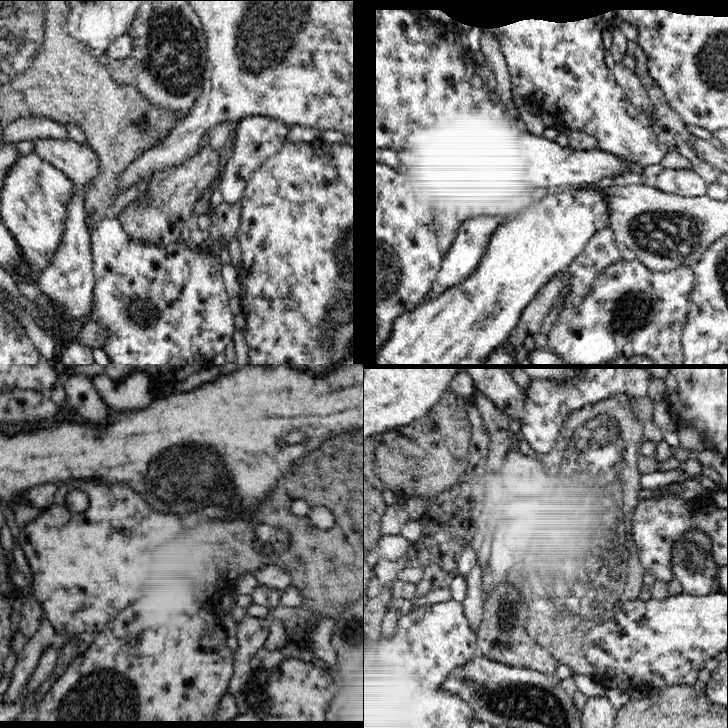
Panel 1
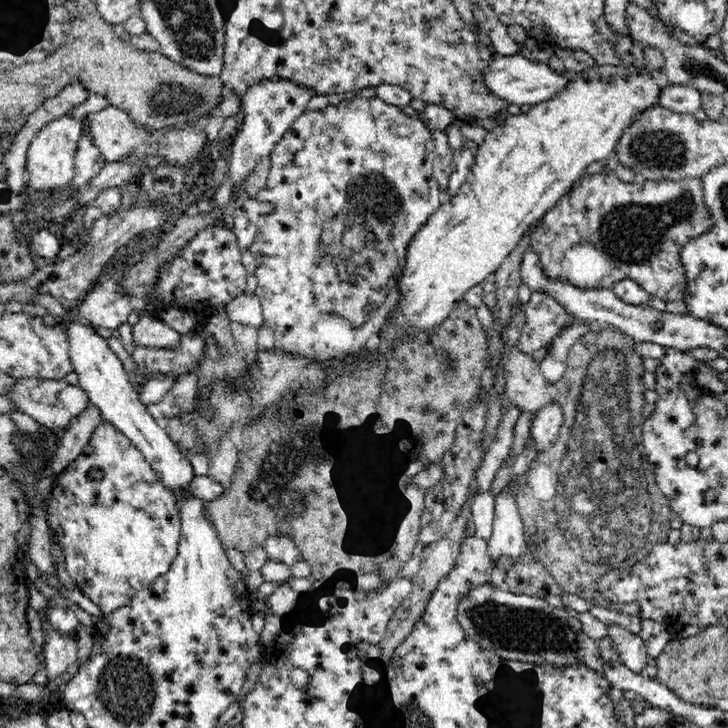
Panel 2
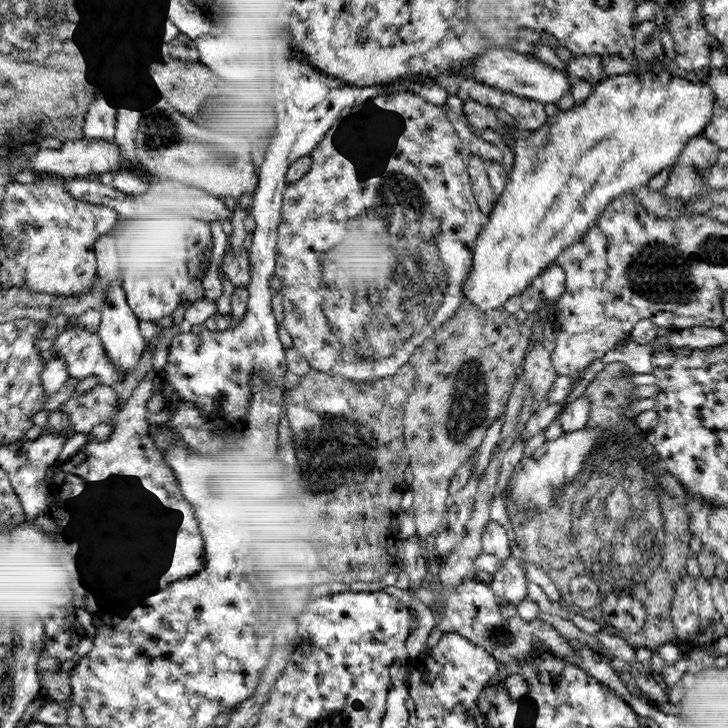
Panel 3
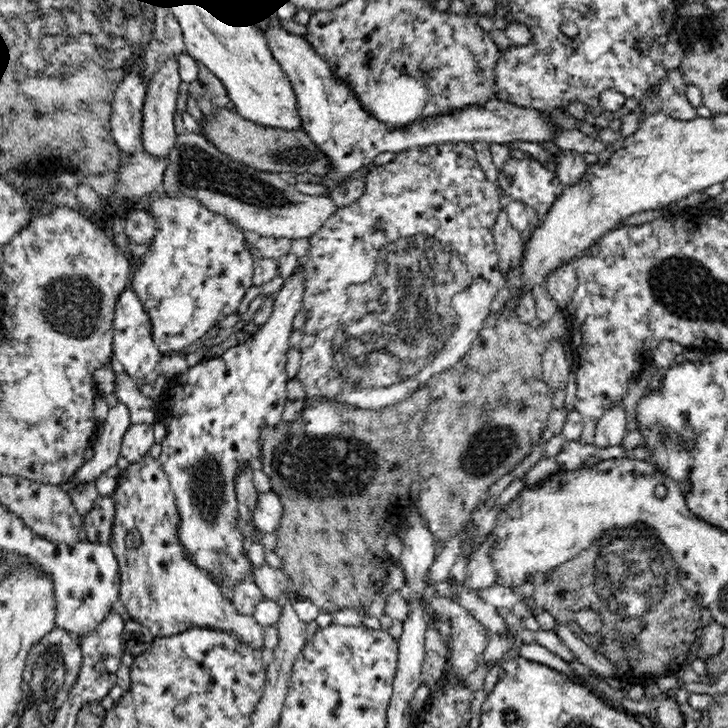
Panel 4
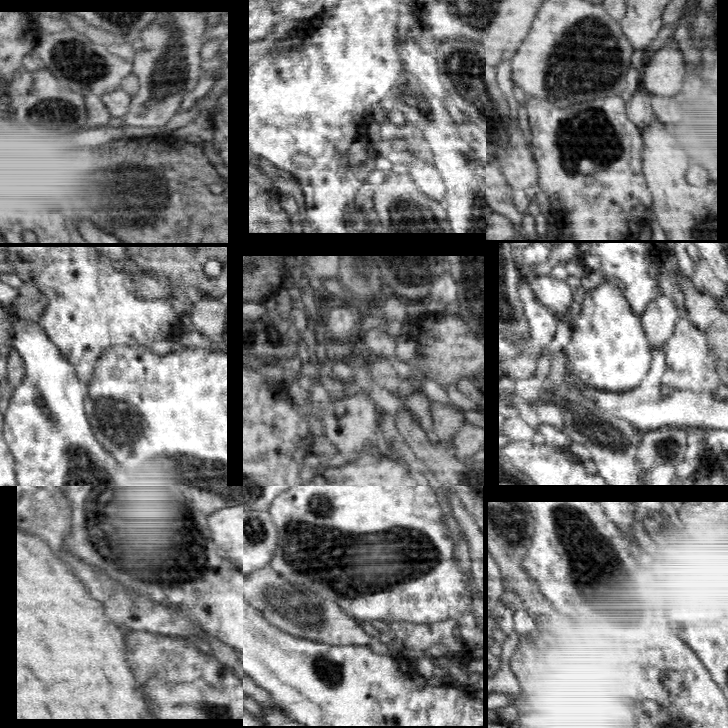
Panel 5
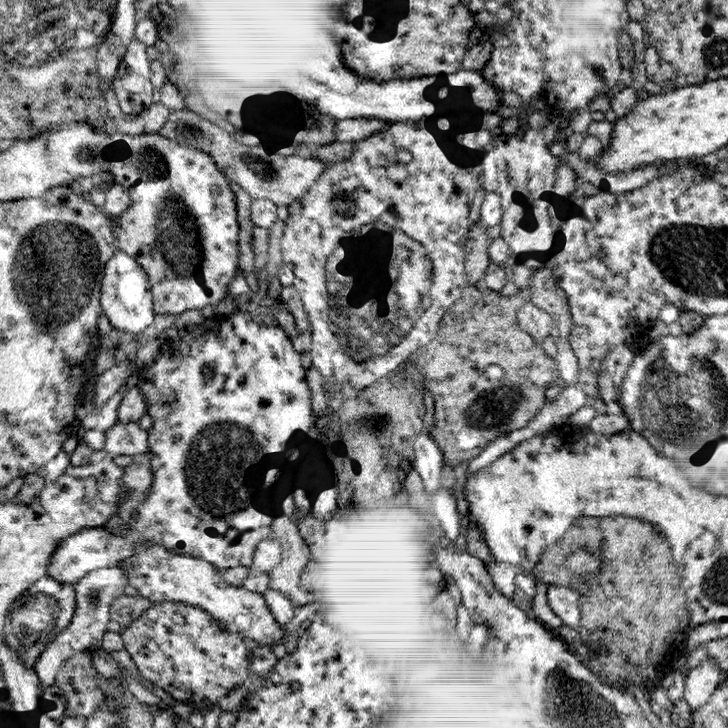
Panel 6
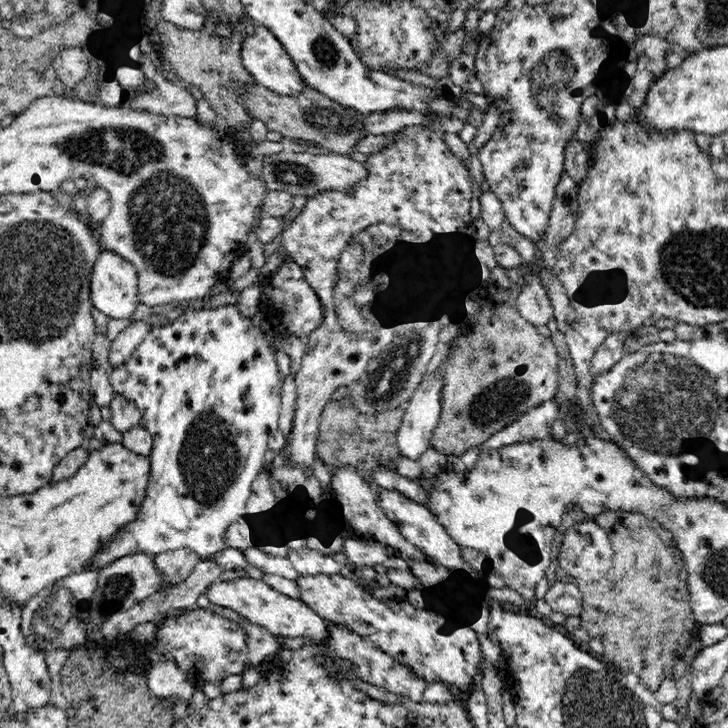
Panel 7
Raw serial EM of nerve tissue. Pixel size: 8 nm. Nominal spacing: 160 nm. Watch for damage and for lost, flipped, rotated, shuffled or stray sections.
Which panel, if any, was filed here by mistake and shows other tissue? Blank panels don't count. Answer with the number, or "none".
5

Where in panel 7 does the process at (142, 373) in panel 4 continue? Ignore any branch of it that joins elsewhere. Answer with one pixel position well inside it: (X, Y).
(114, 281)

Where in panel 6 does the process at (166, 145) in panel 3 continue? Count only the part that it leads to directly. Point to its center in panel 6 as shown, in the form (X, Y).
(262, 173)

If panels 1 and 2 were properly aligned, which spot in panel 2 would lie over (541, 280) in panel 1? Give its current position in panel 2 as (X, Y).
(536, 197)

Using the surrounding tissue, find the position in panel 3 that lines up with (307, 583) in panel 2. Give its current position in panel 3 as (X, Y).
(331, 588)

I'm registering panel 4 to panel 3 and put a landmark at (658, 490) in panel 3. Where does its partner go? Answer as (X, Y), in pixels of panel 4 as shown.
(674, 540)

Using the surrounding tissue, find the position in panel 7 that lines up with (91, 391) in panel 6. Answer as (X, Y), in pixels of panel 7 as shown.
(91, 382)

